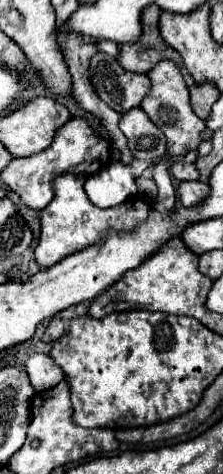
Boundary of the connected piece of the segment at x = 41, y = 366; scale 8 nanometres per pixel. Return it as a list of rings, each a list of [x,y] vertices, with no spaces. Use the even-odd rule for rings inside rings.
[[[45,353],[31,355],[27,359],[25,369],[29,373],[35,391],[45,391],[49,387],[55,387],[63,379],[63,369]]]

